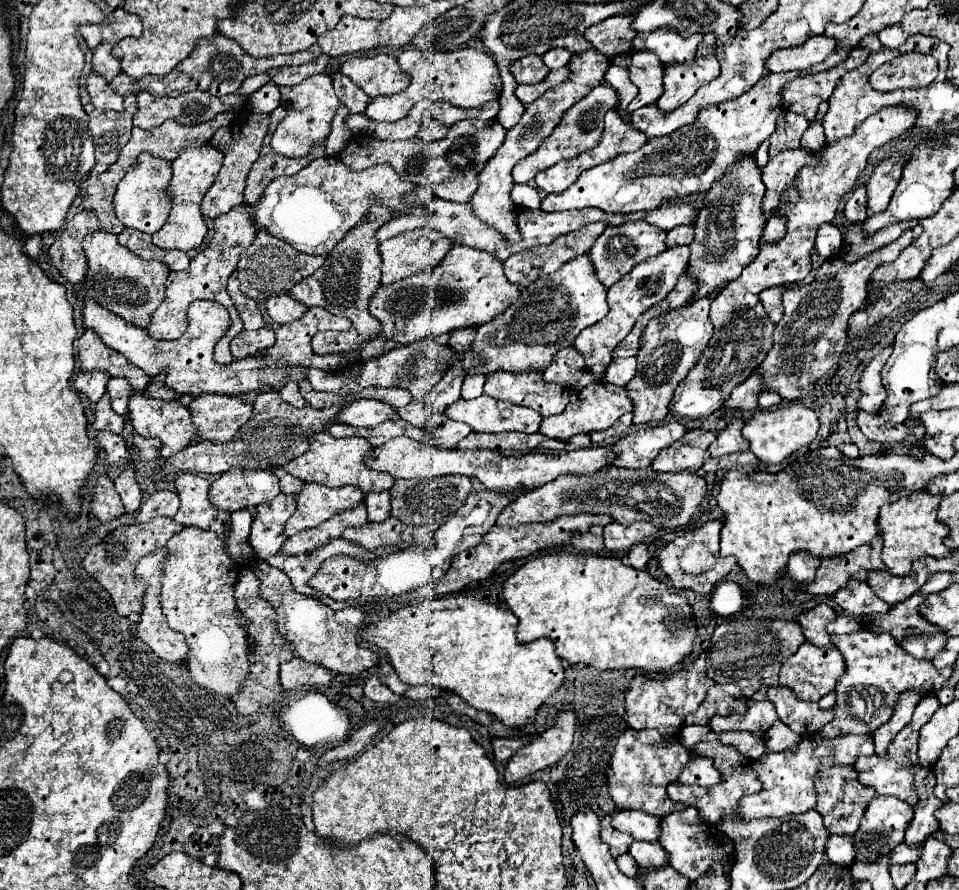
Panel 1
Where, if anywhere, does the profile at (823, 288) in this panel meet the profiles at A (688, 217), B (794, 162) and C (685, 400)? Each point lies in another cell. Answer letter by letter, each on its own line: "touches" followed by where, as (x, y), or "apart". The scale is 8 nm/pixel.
A: apart
B: apart
C: touches (769, 349)

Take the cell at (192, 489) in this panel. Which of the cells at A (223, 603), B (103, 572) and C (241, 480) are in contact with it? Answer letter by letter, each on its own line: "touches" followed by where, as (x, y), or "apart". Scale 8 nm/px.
A: touches (204, 529)
B: touches (178, 522)
C: touches (211, 503)

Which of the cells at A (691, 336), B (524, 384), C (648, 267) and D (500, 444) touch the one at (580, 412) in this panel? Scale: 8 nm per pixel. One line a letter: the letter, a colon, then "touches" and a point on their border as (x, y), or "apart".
A: touches (630, 398)
B: touches (564, 408)
C: touches (595, 373)
D: touches (556, 438)

